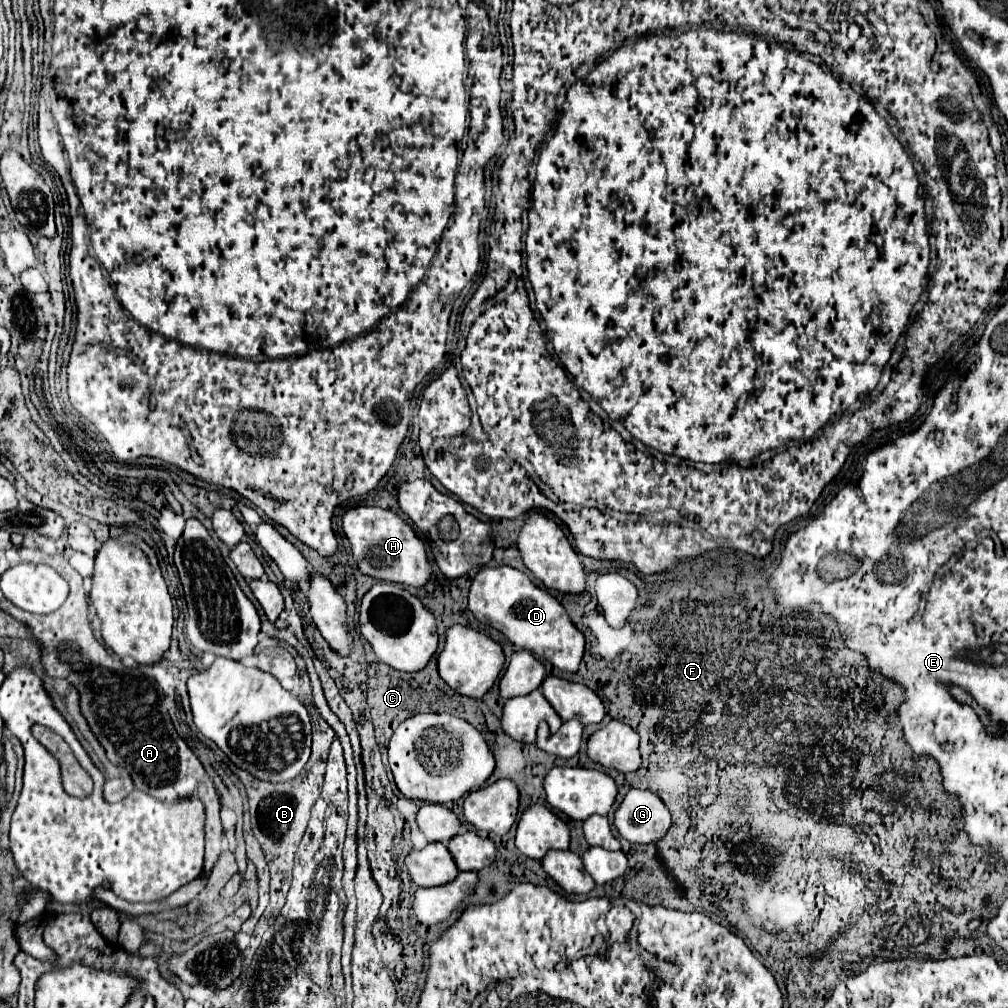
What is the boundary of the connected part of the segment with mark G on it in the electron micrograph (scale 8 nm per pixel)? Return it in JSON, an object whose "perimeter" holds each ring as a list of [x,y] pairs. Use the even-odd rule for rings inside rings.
{"perimeter":[[[632,787],[614,813],[614,825],[630,843],[656,843],[670,829],[670,811],[652,791]]]}

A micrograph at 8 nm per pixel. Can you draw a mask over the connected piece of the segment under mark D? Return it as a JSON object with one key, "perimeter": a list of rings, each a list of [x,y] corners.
{"perimeter":[[[482,567],[468,595],[468,609],[478,621],[490,621],[494,629],[504,633],[514,645],[534,651],[562,671],[576,673],[584,655],[584,635],[574,627],[566,609],[546,589],[534,585],[522,571],[502,567]]]}

